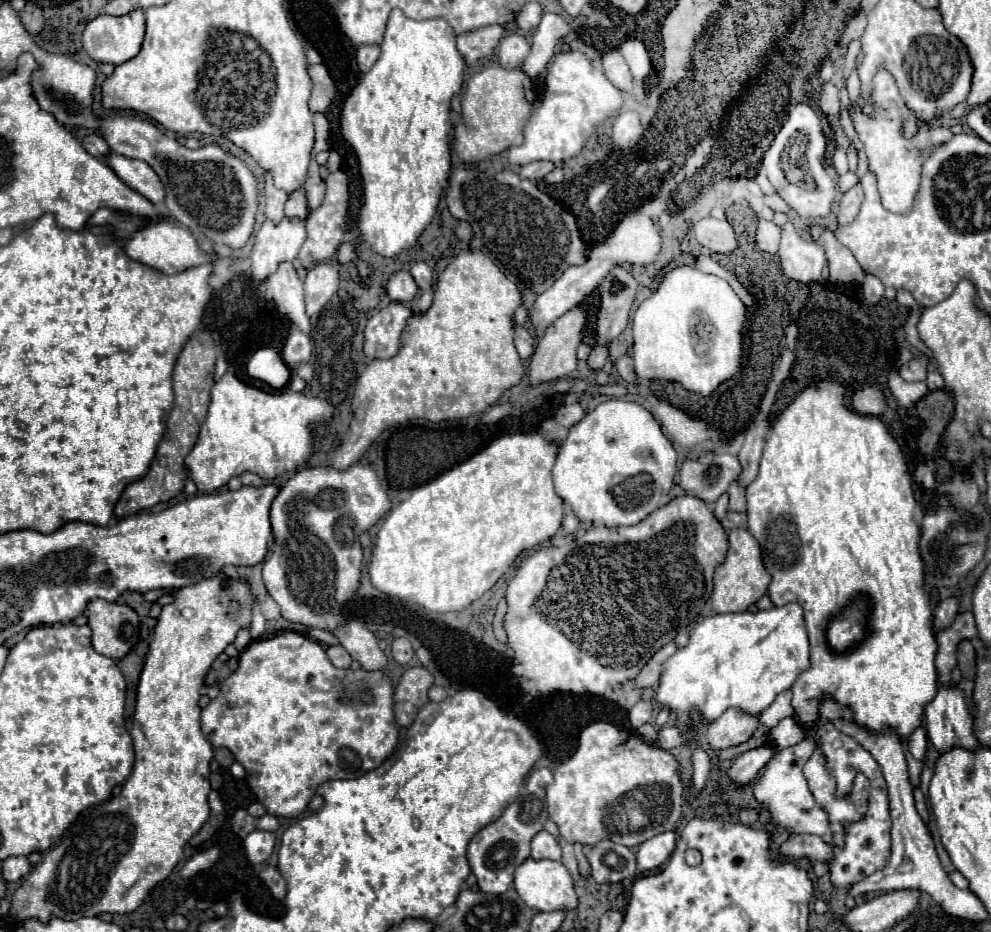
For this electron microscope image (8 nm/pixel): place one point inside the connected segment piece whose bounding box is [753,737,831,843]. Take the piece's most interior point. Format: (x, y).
(781, 788)

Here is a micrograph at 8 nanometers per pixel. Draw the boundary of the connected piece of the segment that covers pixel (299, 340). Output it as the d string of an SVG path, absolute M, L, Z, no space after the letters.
M291 333L287 337L287 343L285 343L281 355L289 367L295 367L297 363L307 363L311 359L311 351L313 351L313 345L309 341L309 335Z

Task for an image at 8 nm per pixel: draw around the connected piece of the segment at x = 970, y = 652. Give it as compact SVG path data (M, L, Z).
M967 639L961 641L957 647L957 665L965 679L975 677L975 649L973 649L973 643Z

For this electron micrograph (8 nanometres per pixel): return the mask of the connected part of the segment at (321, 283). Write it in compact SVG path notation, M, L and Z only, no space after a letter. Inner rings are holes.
M323 263L309 269L305 277L307 315L309 317L317 315L327 305L327 301L337 293L337 287L339 287L339 273L335 265Z

